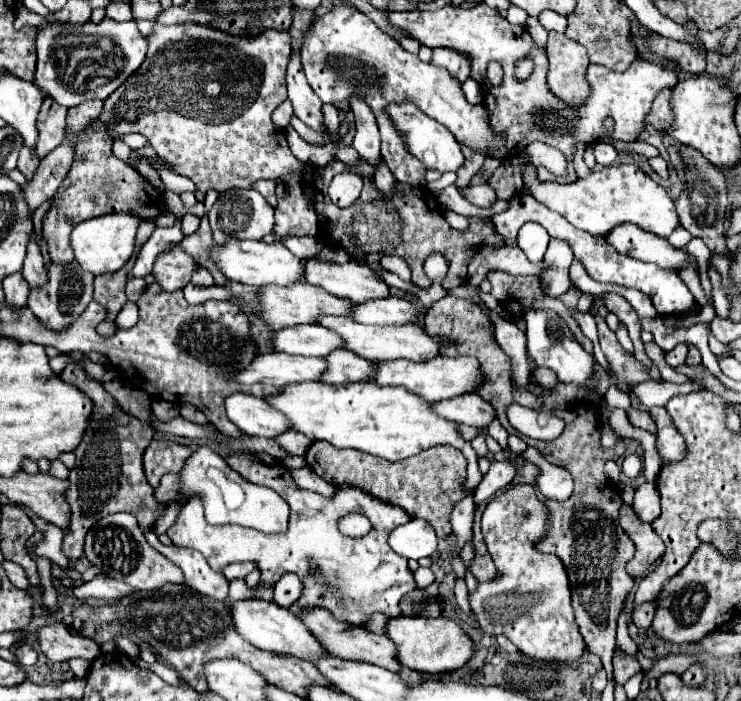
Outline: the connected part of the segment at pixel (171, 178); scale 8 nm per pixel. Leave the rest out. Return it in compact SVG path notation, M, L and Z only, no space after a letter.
M154 161L154 165L160 169L160 175L162 175L162 181L164 181L164 187L168 191L174 191L174 193L184 193L184 191L196 191L196 185L188 179L188 177L182 177L182 175L176 175L176 173L170 173L166 171L160 163Z

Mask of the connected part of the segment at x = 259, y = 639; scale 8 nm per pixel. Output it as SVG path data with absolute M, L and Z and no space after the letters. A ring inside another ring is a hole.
M246 599L246 601L236 601L236 603L226 601L226 607L230 611L230 619L236 633L240 633L240 637L250 641L254 647L304 657L306 661L314 661L316 657L326 653L320 647L320 643L308 633L308 629L304 629L304 623L300 619L288 609L276 605L274 601L262 601L262 599Z

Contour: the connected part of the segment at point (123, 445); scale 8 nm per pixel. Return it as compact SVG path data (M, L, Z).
M74 363L66 365L64 371L60 373L60 379L68 385L78 387L94 403L82 441L74 449L76 465L68 477L70 487L64 493L70 505L70 523L68 523L68 529L64 531L62 553L68 557L70 563L74 563L82 557L84 533L100 517L106 517L108 513L116 513L116 511L128 511L136 515L138 525L142 529L148 529L152 527L152 521L156 521L156 513L160 513L162 505L156 503L152 495L154 489L148 485L144 477L144 467L142 467L142 455L154 437L154 429L146 421L126 413L116 403L116 399L112 399L104 391L104 387L98 381L90 379L84 373L80 365L74 365Z

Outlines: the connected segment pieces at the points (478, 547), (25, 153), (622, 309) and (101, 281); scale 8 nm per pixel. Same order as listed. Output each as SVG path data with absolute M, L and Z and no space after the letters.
M474 539L474 559L470 563L470 571L476 577L478 583L486 583L486 581L496 581L500 577L492 557L486 551L486 545L482 539Z
M22 147L20 157L18 157L18 169L20 169L28 179L32 179L32 175L34 175L34 171L36 171L36 165L38 165L38 163L40 163L38 155L36 155L36 153L32 153L32 149Z
M602 295L600 299L602 299L602 303L606 305L606 309L612 311L614 315L618 315L618 319L628 327L628 335L630 335L630 339L632 339L632 343L634 343L634 355L636 355L640 361L644 361L646 365L652 365L652 369L656 369L654 363L652 363L652 361L646 357L646 353L644 353L644 343L642 343L642 339L640 339L642 329L640 329L638 315L636 315L636 311L632 309L632 305L630 305L624 297L620 297L620 295Z
M132 257L128 261L128 265L124 265L124 269L112 273L112 275L104 275L104 277L96 277L94 279L94 301L100 303L102 307L106 307L106 325L112 325L112 333L116 333L116 315L120 313L120 309L126 303L126 295L124 295L124 285L126 285L126 273L132 269L134 265Z

